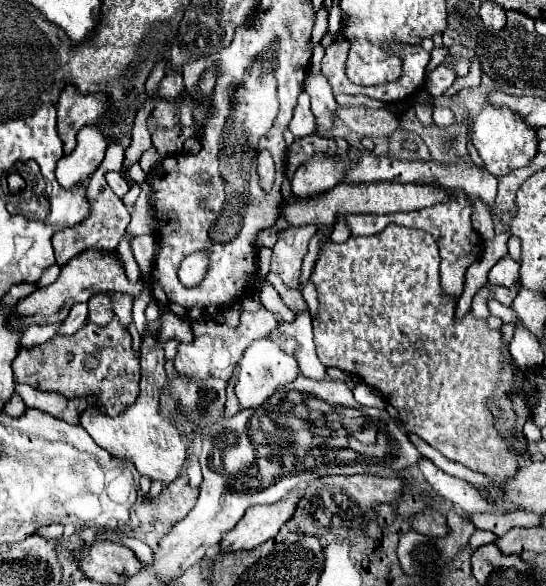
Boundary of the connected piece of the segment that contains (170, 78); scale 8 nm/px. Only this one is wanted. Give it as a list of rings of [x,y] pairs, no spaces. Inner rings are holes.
[[[168,69],[166,75],[162,77],[158,91],[156,91],[156,101],[166,99],[172,101],[172,97],[180,97],[184,93],[184,83],[182,83],[182,73],[176,69]]]

